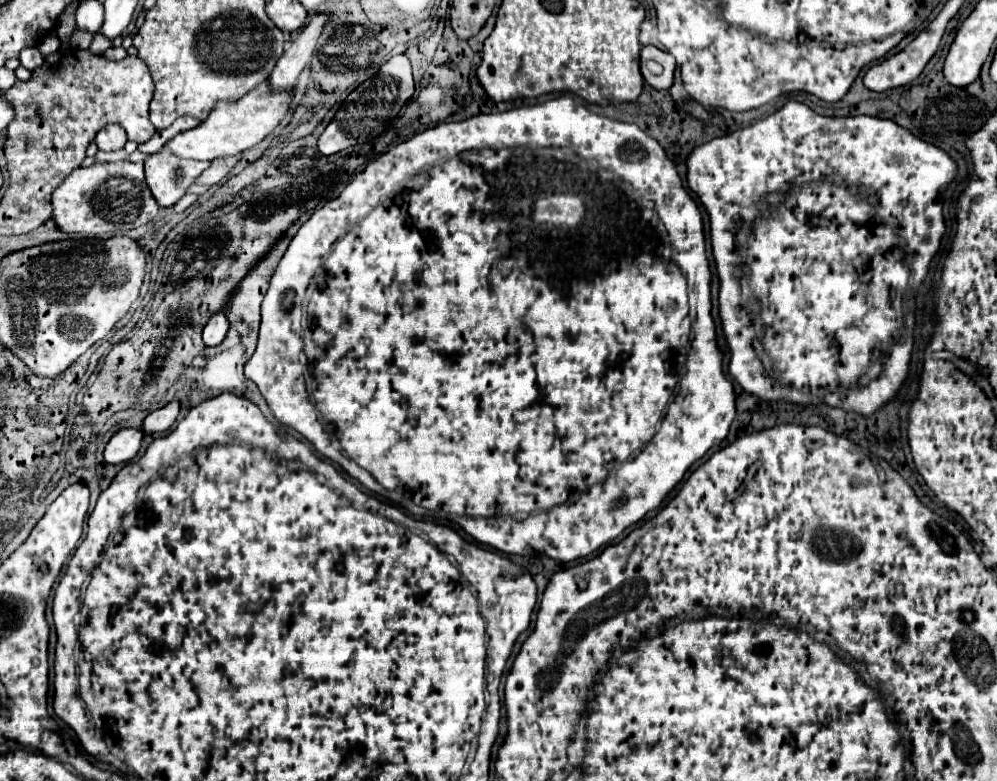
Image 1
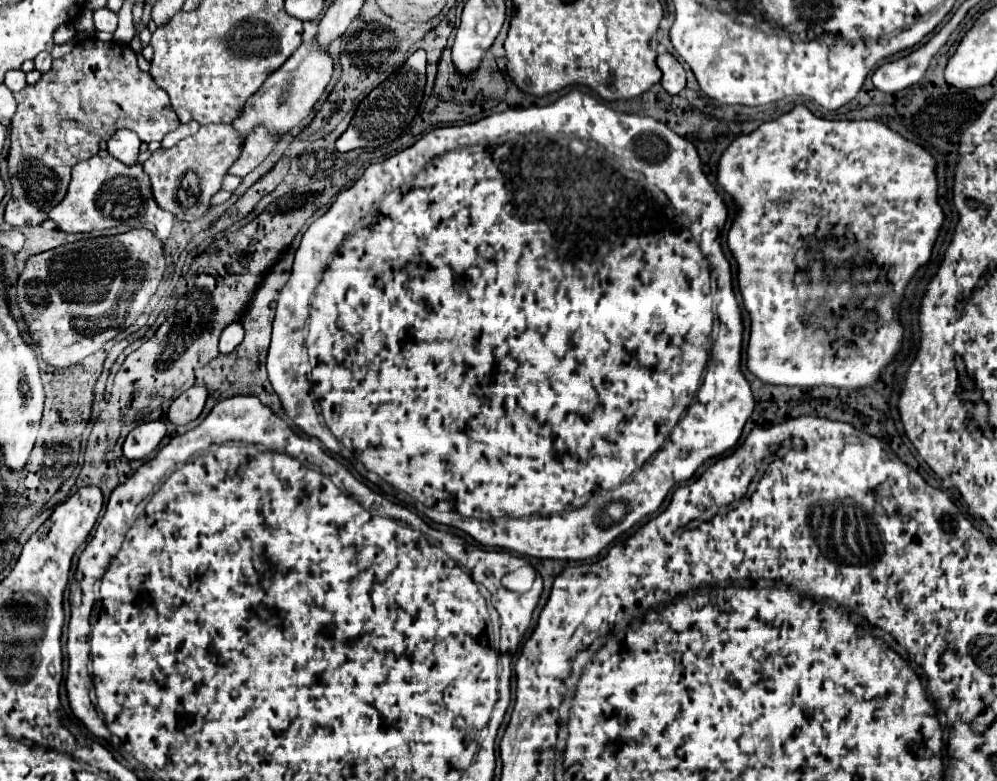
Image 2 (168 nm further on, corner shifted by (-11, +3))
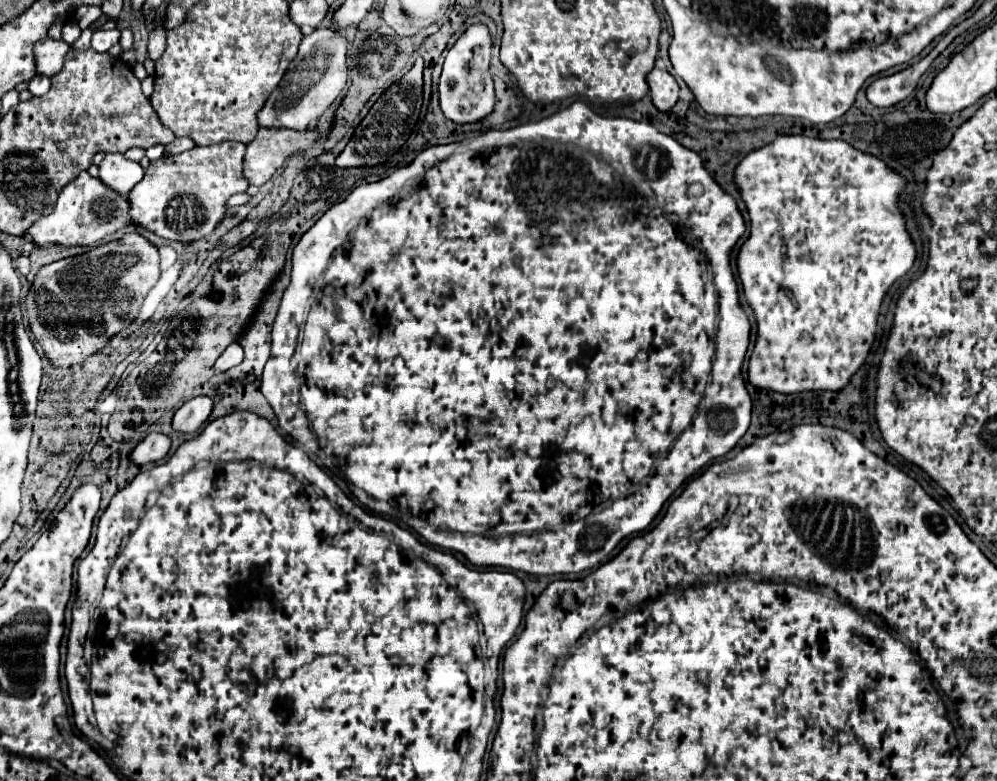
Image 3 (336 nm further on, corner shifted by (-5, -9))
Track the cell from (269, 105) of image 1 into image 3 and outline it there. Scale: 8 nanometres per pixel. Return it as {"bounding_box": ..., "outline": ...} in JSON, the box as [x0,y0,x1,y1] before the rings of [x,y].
{"bounding_box":[258,27,348,131],"outline":[[[318,27],[312,35],[304,37],[296,59],[286,69],[280,85],[270,93],[264,107],[258,111],[260,127],[282,127],[304,131],[312,127],[328,105],[340,95],[348,79],[346,69],[346,39],[332,33],[330,27]]]}

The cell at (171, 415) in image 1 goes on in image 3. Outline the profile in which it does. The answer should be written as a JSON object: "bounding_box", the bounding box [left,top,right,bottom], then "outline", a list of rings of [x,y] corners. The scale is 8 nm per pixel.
{"bounding_box":[172,397,212,433],"outline":[[[196,397],[186,401],[172,419],[172,429],[180,433],[194,433],[212,413],[212,399],[210,397]]]}

